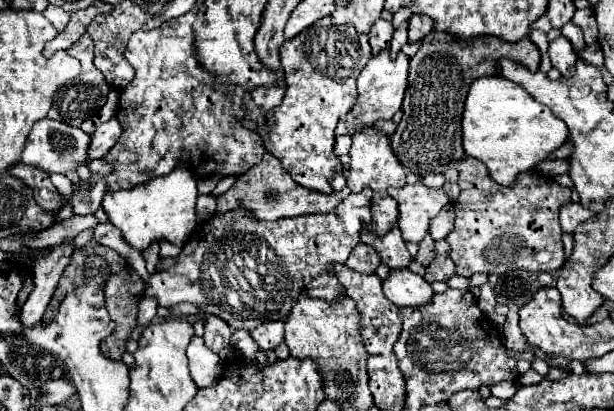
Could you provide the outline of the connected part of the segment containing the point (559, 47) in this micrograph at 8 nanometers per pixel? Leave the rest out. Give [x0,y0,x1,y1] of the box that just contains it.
[548,37,578,79]

